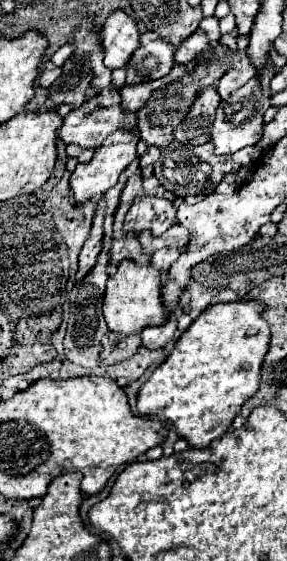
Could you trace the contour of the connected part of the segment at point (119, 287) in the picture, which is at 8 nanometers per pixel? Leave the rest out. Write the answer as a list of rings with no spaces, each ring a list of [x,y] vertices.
[[[131,259],[119,263],[117,273],[107,281],[107,291],[103,299],[103,315],[107,327],[119,335],[141,333],[145,327],[165,325],[169,313],[161,299],[161,273],[155,267],[141,267]]]

